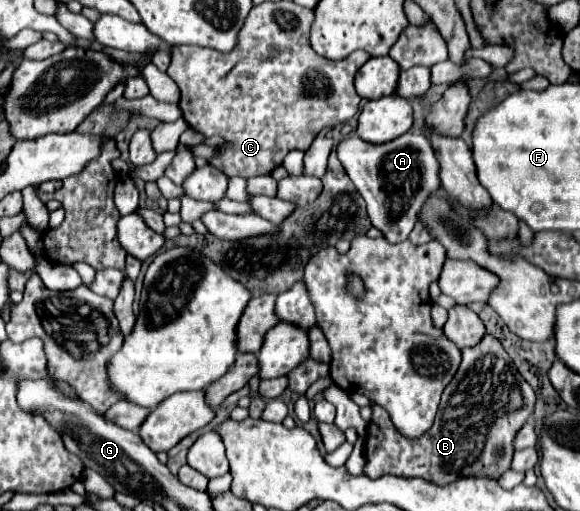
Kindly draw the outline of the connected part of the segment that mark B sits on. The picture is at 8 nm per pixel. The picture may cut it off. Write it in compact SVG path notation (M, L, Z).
M485 333L477 345L463 349L461 367L445 387L435 423L423 437L409 439L401 435L389 413L373 405L365 441L365 475L373 479L381 475L421 477L437 485L447 485L461 477L499 479L511 467L515 435L533 411L535 393L531 385L521 377L501 341Z

